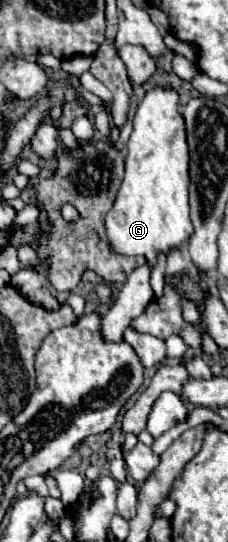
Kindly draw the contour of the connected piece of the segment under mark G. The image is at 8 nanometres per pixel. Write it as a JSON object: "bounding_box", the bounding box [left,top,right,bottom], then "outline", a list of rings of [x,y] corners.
{"bounding_box":[107,87,191,265],"outline":[[[153,87],[145,93],[143,101],[137,105],[133,117],[133,133],[127,143],[125,157],[125,179],[117,193],[115,205],[107,215],[107,237],[113,249],[121,255],[145,255],[147,263],[155,265],[155,251],[169,251],[171,247],[181,247],[191,237],[189,219],[189,149],[185,137],[185,121],[179,109],[179,95],[171,87]]]}

